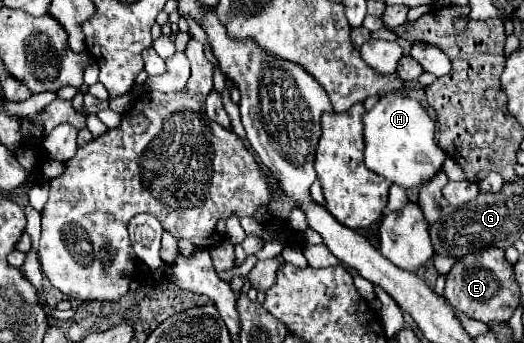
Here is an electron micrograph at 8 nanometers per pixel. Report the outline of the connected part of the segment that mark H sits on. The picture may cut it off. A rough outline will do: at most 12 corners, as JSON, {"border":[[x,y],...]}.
{"border":[[418,100],[364,116],[364,162],[392,184],[430,182],[446,160]]}

